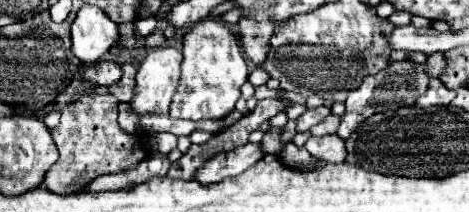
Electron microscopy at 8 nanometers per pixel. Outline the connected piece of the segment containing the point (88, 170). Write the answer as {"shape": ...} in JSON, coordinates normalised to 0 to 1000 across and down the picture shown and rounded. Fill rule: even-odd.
{"shape":[[[237,439],[177,448],[147,486],[130,524],[130,580],[109,608],[109,646],[126,703],[126,750],[100,807],[96,873],[104,901],[126,920],[164,910],[186,873],[186,854],[224,816],[258,816],[313,741],[309,693],[254,599],[249,467]]]}

